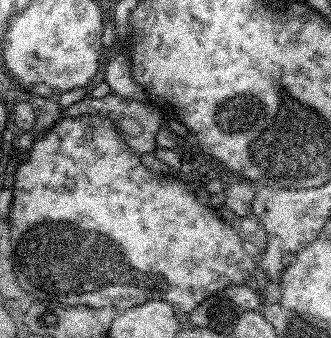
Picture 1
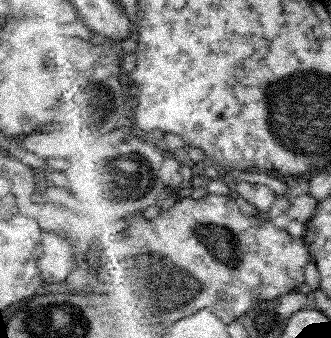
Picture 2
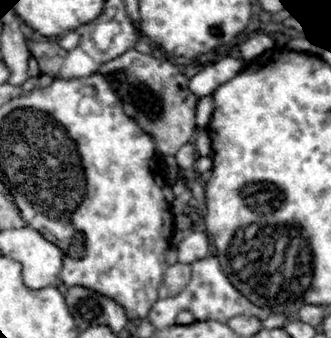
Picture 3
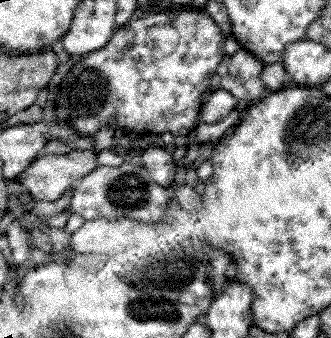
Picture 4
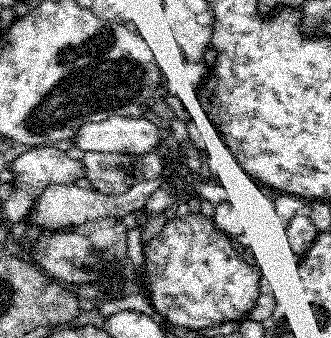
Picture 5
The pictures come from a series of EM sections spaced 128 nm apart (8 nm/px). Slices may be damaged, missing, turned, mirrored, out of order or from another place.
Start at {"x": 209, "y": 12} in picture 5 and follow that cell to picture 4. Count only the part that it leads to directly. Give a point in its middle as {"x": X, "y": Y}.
{"x": 228, "y": 318}

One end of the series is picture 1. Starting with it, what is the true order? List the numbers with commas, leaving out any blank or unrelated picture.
1, 3, 2, 4, 5

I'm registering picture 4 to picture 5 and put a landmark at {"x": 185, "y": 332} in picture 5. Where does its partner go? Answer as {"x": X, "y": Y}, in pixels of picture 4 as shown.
{"x": 139, "y": 15}

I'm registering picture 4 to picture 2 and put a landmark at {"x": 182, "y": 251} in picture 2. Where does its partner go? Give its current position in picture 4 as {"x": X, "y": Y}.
{"x": 126, "y": 106}

